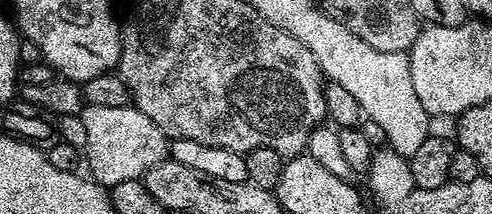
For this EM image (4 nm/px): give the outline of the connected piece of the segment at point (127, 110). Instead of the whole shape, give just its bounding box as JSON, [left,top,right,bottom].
[82,105,168,189]

